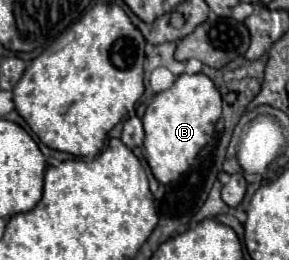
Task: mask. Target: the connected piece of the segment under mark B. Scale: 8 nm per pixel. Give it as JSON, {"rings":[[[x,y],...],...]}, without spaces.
{"rings":[[[180,74],[172,88],[158,92],[146,108],[144,148],[146,160],[158,182],[168,184],[178,180],[196,160],[198,152],[208,144],[214,134],[214,124],[222,112],[220,92],[206,74]]]}

